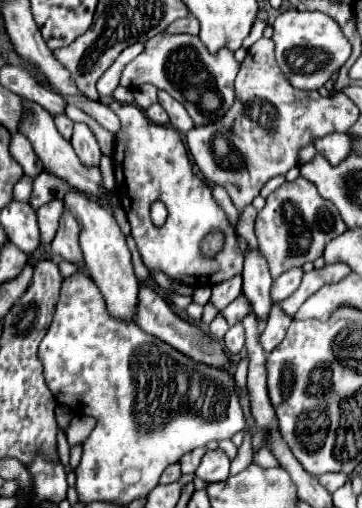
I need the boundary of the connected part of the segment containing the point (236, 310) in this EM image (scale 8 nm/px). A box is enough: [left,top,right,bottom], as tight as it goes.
[221,296,251,326]

